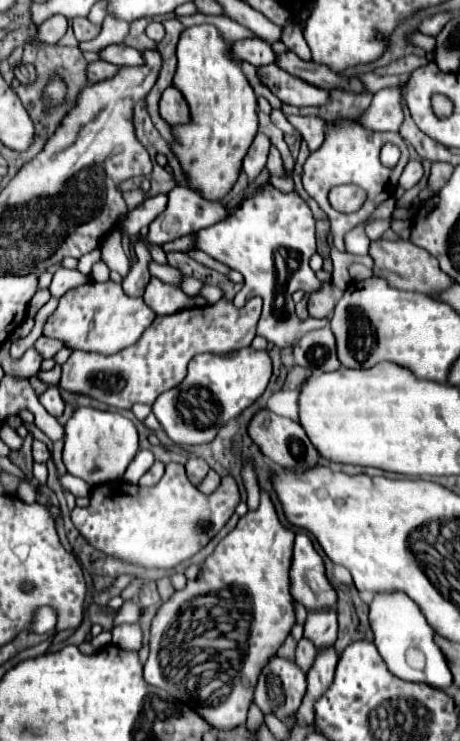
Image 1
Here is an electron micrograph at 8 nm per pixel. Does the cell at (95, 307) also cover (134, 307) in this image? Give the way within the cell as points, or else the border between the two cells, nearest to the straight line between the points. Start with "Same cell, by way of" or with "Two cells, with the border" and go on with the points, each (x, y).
Same cell, by way of (112, 303)

